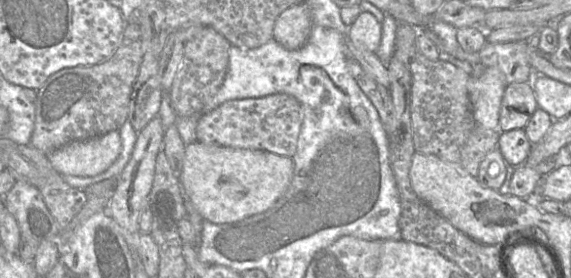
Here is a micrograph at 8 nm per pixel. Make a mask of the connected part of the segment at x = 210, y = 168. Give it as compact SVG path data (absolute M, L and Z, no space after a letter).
M195 141L185 149L180 182L204 220L226 224L271 208L287 190L293 172L291 157L267 150L225 147Z

